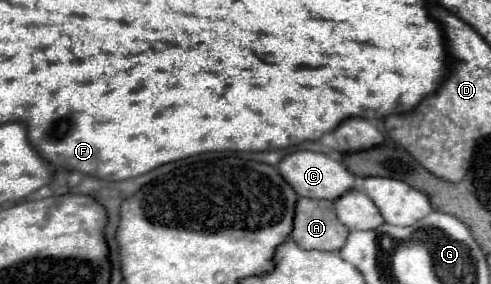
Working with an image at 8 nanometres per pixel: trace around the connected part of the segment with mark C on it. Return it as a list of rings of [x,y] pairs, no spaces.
[[[294,151],[294,153],[286,155],[278,163],[278,171],[282,173],[282,177],[286,177],[286,181],[290,181],[292,189],[300,197],[310,197],[310,199],[332,199],[334,201],[356,185],[356,177],[352,173],[348,173],[340,161],[336,161],[324,153],[314,153],[314,151]]]

